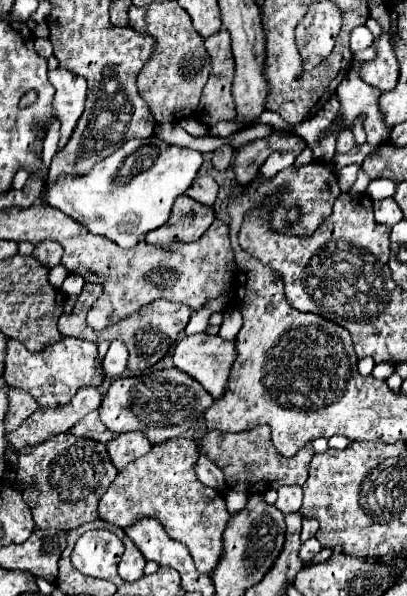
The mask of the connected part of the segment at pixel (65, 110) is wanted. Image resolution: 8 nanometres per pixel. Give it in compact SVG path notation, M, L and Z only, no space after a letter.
M57 68L49 72L49 80L55 86L55 98L53 98L53 116L61 120L61 140L59 148L65 146L69 140L79 116L85 108L85 96L87 96L87 82L85 78Z

